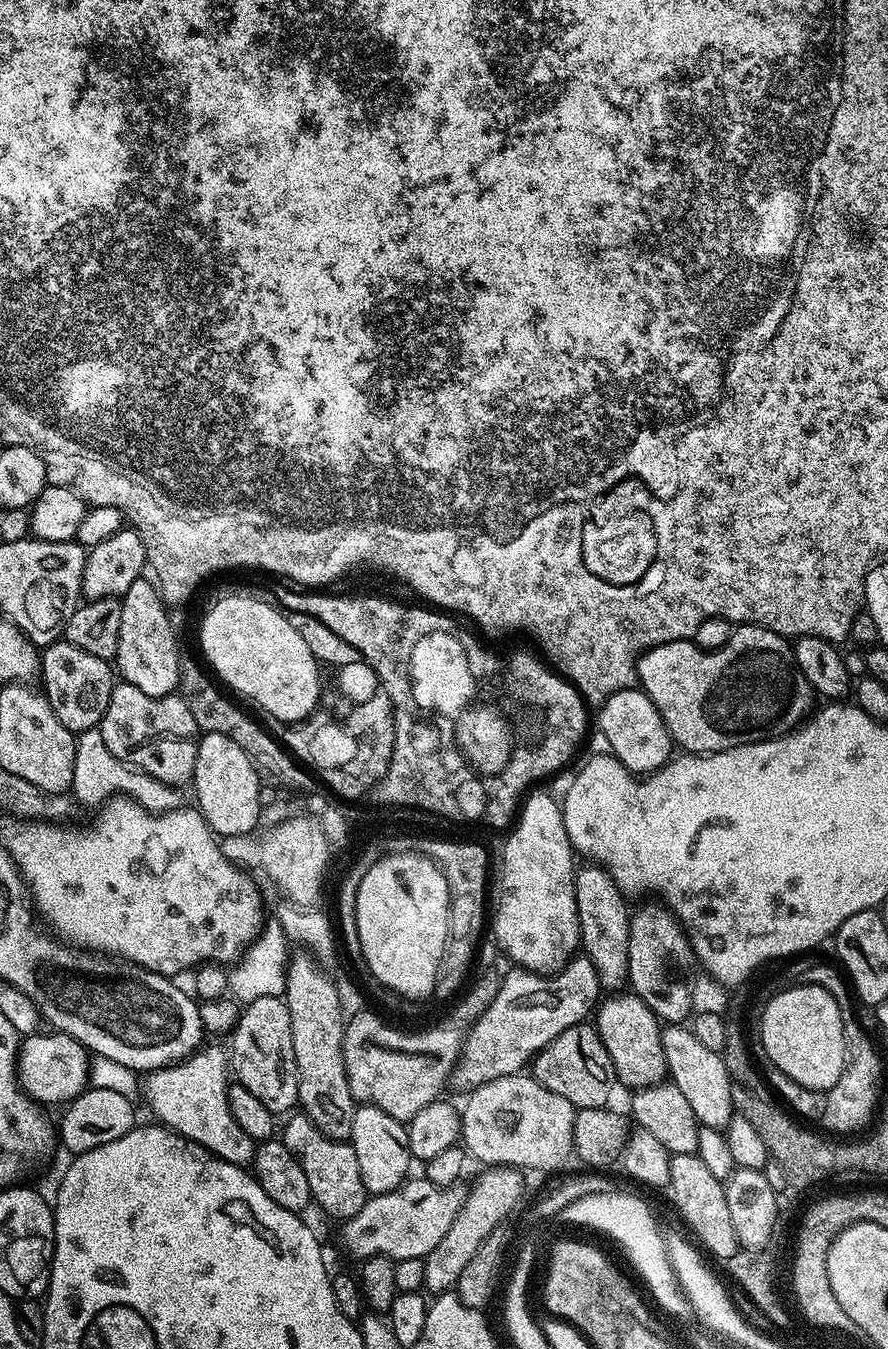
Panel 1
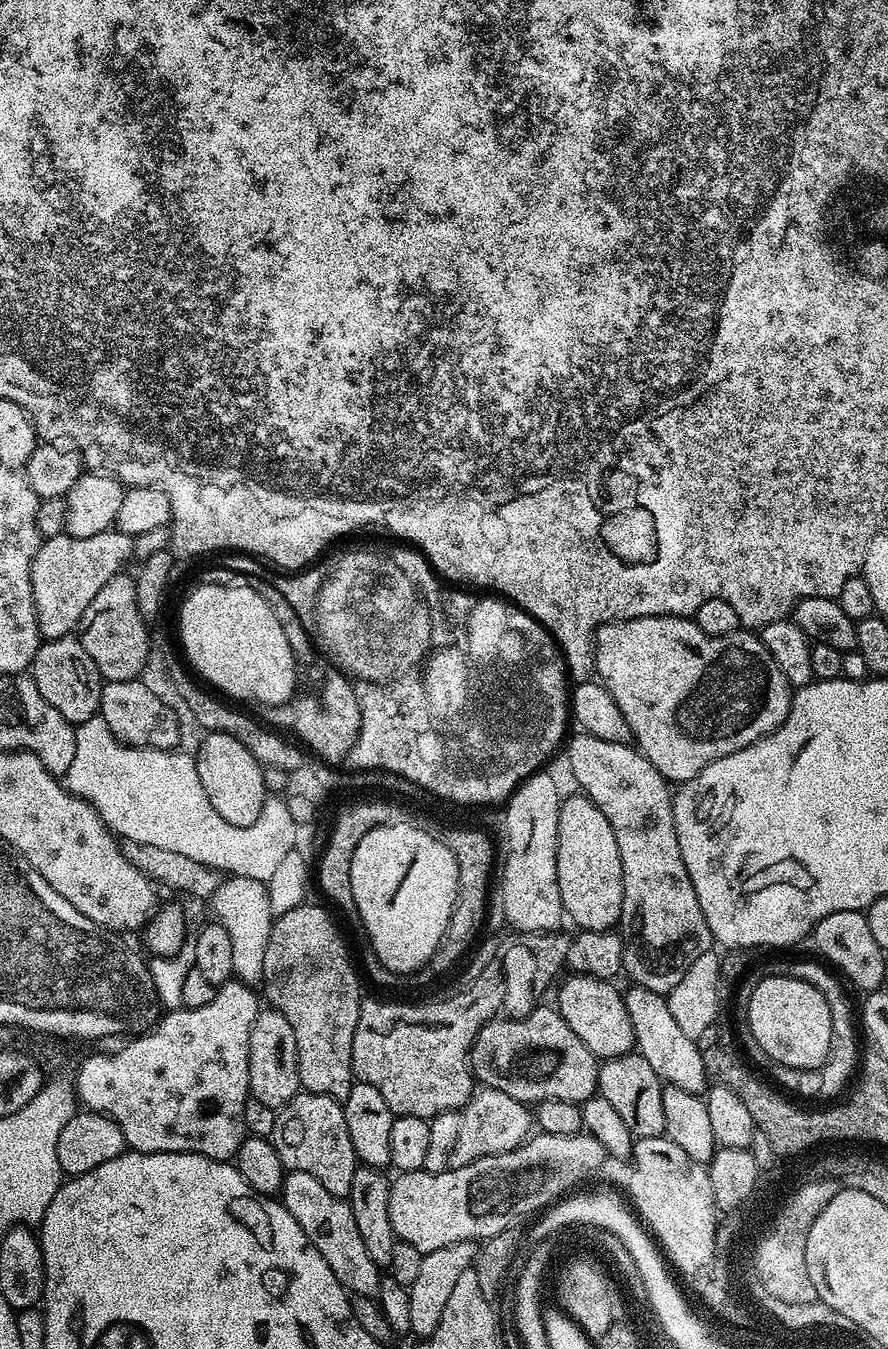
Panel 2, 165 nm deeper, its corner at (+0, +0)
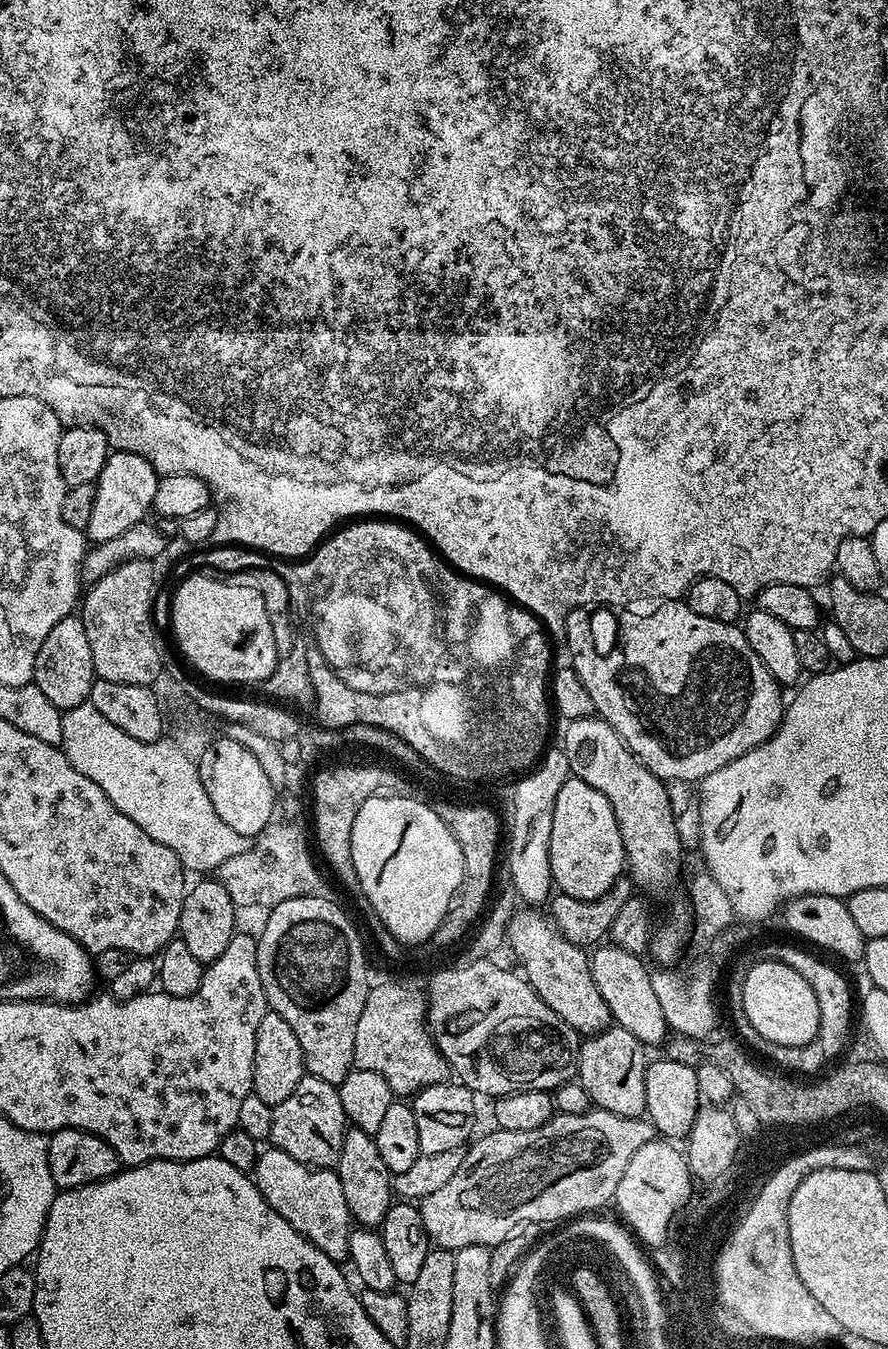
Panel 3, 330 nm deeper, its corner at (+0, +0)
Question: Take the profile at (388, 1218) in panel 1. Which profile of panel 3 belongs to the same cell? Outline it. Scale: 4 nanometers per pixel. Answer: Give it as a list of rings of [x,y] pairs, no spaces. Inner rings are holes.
[[[598,1107],[582,1114],[553,1115],[538,1130],[492,1130],[489,1136],[482,1137],[480,1141],[477,1139],[464,1152],[460,1168],[454,1170],[454,1178],[450,1178],[446,1186],[419,1201],[418,1207],[428,1231],[428,1239],[433,1245],[449,1250],[471,1244],[495,1246],[521,1226],[528,1226],[524,1224],[552,1224],[555,1220],[568,1222],[581,1214],[595,1213],[595,1208],[613,1199],[618,1182],[634,1152],[655,1139],[655,1136],[655,1128],[647,1119],[619,1116]]]

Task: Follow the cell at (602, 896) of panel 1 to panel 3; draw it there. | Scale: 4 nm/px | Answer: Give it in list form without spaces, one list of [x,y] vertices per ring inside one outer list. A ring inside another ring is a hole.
[[[570,778],[562,790],[558,790],[558,798],[554,802],[554,822],[550,826],[550,870],[553,885],[570,898],[598,900],[610,891],[616,880],[621,879],[625,868],[622,834],[618,830],[618,822],[606,794],[598,794],[594,786],[586,786],[586,782]]]

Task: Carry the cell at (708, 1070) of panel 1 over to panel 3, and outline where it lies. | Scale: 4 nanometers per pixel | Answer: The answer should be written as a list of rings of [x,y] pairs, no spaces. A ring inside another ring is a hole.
[[[611,942],[604,945],[605,948],[597,947],[591,953],[590,959],[594,986],[598,986],[598,994],[606,998],[606,1006],[610,1006],[613,1021],[619,1027],[630,1030],[630,1034],[634,1034],[634,1038],[641,1040],[645,1046],[663,1045],[670,1029],[665,1015],[662,1014],[661,1003],[654,994],[649,966],[643,964],[643,959],[639,955],[617,948]]]

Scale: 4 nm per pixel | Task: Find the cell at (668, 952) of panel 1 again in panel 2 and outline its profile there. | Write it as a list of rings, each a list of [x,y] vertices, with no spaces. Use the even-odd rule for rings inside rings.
[[[583,730],[577,733],[572,741],[567,741],[568,768],[580,787],[577,789],[589,796],[602,814],[606,814],[606,822],[610,822],[610,830],[614,830],[614,839],[618,841],[618,858],[622,858],[624,893],[618,932],[624,942],[623,971],[628,972],[633,985],[669,994],[685,977],[694,960],[714,948],[710,926],[706,926],[702,906],[698,906],[698,894],[690,882],[690,874],[678,846],[672,809],[673,789],[670,781],[631,743],[606,742],[606,738],[594,738]]]

